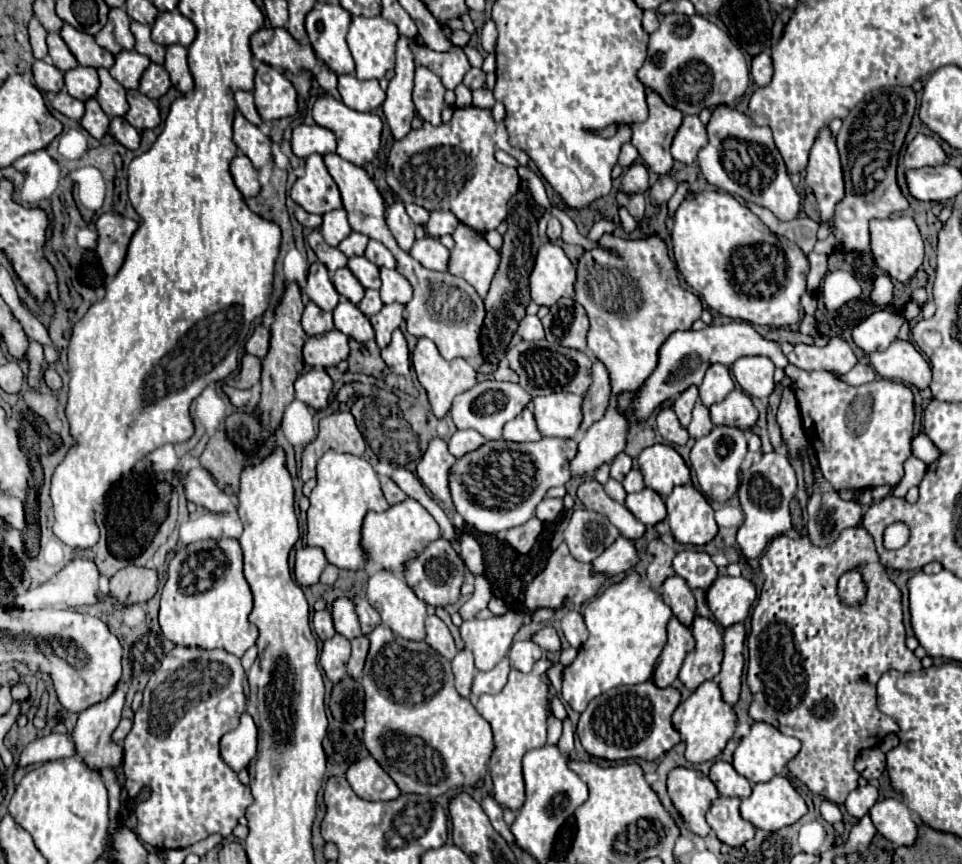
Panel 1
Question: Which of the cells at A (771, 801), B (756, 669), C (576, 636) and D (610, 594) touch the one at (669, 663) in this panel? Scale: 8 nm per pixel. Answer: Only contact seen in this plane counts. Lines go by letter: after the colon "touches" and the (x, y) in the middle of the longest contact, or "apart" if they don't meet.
A: apart
B: apart
C: apart
D: touches (663, 647)

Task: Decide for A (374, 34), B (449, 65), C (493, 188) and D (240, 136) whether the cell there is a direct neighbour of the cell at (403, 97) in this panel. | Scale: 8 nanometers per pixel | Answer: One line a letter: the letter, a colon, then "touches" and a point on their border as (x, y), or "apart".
A: touches (395, 52)
B: touches (413, 55)
C: touches (404, 137)
D: apart

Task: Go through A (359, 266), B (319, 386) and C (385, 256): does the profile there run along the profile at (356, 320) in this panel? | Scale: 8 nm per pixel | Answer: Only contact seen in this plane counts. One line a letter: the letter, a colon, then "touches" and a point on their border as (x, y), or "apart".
A: apart
B: apart
C: apart

